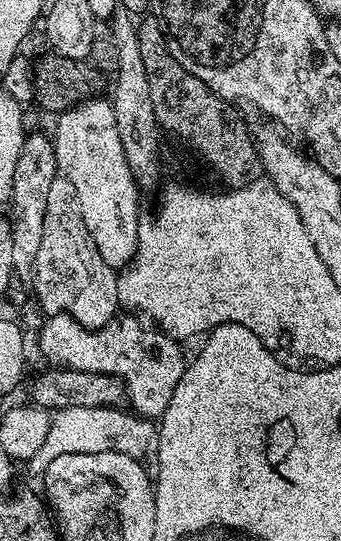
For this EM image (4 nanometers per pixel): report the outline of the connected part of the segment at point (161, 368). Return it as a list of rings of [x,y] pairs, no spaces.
[[[137,314],[118,315],[101,328],[94,329],[79,326],[79,322],[75,322],[70,316],[49,316],[46,321],[41,328],[41,336],[49,340],[49,352],[57,359],[54,361],[60,362],[66,368],[117,377],[127,393],[127,404],[137,411],[138,417],[159,418],[165,413],[167,402],[171,402],[171,394],[175,394],[175,386],[179,386],[179,378],[183,378],[187,367],[187,356],[181,353],[182,345],[173,337]]]

